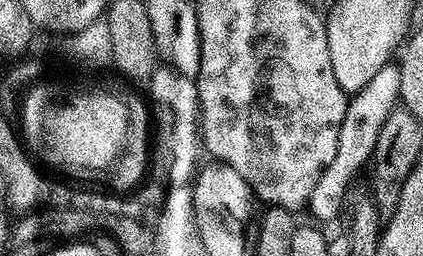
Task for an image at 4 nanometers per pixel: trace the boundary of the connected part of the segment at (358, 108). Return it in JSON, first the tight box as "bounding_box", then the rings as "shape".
{"bounding_box":[306,63,402,221],"shape":[[[389,63],[382,67],[382,71],[374,74],[374,79],[362,87],[362,91],[351,94],[346,107],[346,115],[338,131],[338,151],[334,155],[334,163],[322,171],[322,179],[318,179],[318,187],[310,195],[306,206],[307,212],[312,212],[317,217],[315,220],[332,221],[340,212],[345,212],[346,202],[350,197],[356,176],[360,168],[367,166],[372,159],[372,152],[378,143],[378,131],[382,131],[382,123],[386,123],[386,115],[394,111],[400,104],[402,91],[402,75],[399,64]]]}

